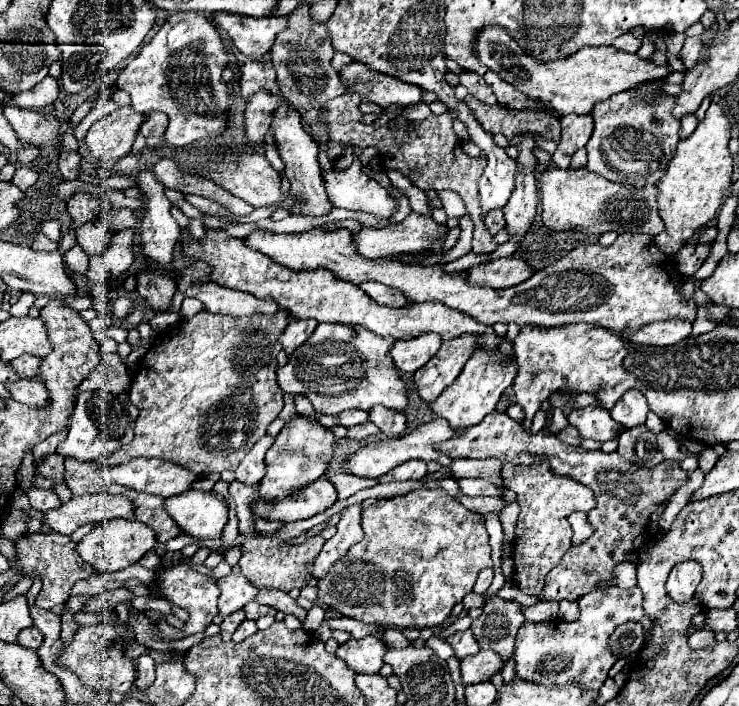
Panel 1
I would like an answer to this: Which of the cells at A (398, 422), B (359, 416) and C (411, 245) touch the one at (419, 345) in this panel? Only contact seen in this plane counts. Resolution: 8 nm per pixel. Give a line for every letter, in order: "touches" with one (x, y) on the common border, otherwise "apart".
A: apart
B: apart
C: apart

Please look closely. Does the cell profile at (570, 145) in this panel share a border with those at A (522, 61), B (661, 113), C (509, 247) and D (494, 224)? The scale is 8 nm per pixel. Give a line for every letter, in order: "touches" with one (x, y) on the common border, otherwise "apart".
A: touches (575, 113)
B: touches (592, 129)
C: apart
D: apart

